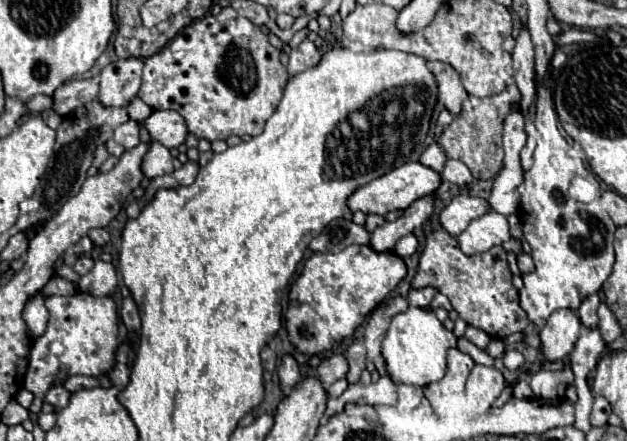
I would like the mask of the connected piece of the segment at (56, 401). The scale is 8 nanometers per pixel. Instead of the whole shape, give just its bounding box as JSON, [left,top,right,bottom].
[46,385,70,409]

